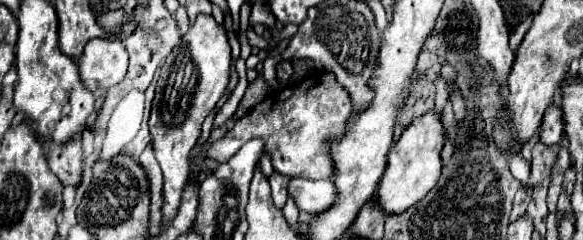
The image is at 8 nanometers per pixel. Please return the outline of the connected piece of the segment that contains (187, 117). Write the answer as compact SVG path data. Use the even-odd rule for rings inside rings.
M198 16L196 24L190 26L190 30L180 38L180 42L162 64L162 74L156 84L156 96L152 100L150 114L152 148L164 176L162 224L176 216L182 188L188 180L188 154L200 138L204 118L228 88L230 62L230 44L224 28L218 26L212 16Z

